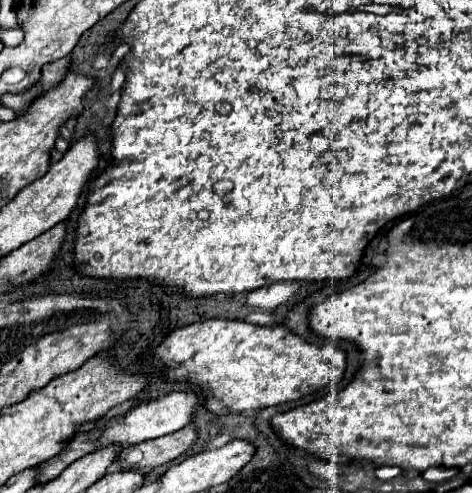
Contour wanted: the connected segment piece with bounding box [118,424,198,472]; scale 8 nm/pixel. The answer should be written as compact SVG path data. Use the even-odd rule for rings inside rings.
M188 424L182 430L172 432L168 436L148 440L136 446L126 446L118 456L118 462L124 468L132 468L138 472L152 470L186 454L196 444L196 440L198 440L198 430L192 424Z

